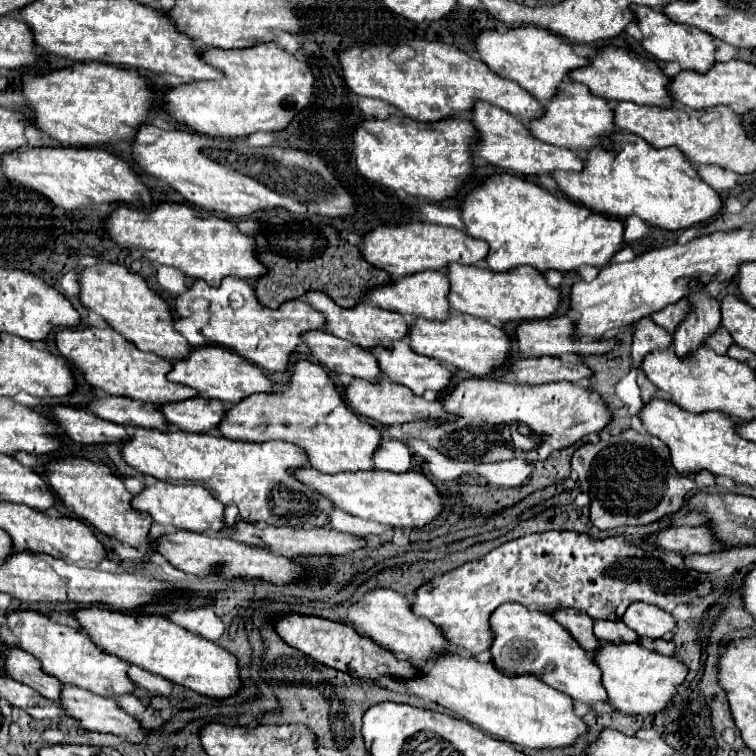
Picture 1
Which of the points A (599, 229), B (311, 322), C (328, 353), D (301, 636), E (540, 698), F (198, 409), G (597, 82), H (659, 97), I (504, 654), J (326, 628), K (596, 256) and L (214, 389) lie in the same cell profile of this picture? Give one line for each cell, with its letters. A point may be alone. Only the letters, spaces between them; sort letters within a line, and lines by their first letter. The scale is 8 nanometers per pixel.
A K
B
C
D J
E
F
G H
I
L

